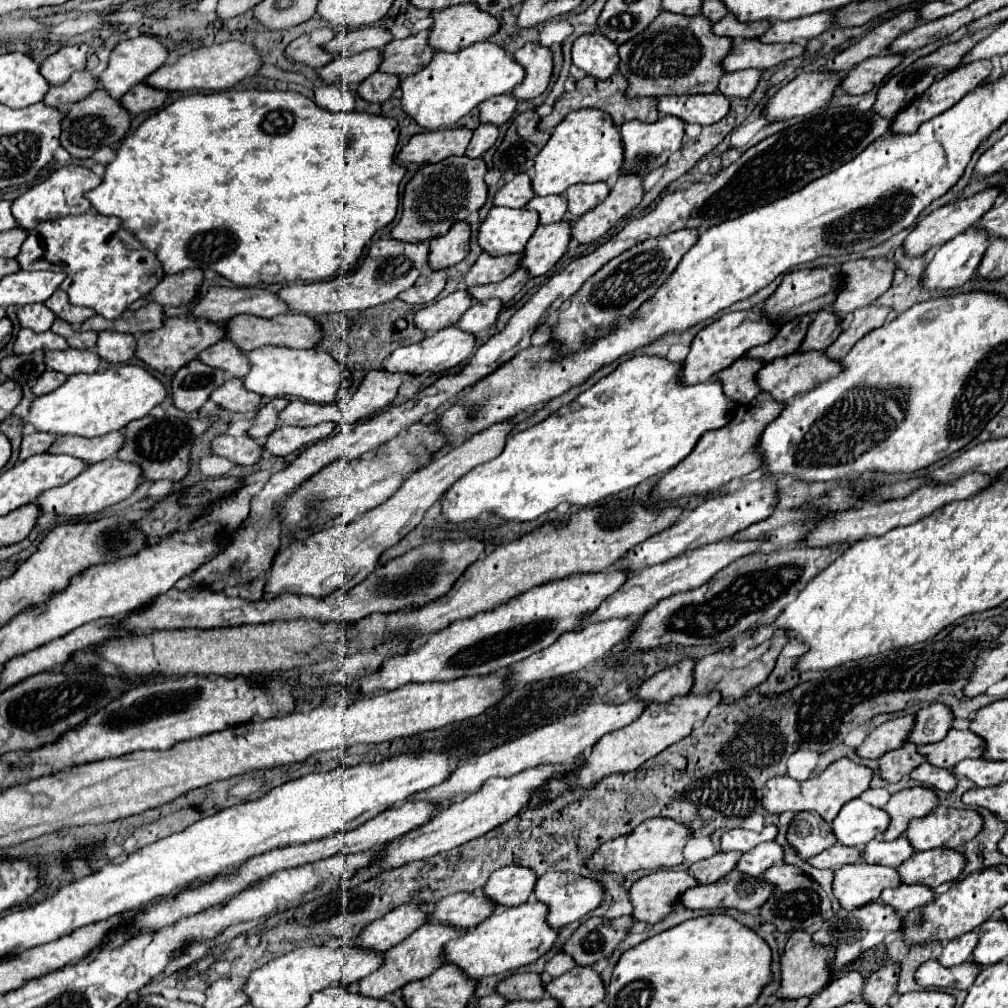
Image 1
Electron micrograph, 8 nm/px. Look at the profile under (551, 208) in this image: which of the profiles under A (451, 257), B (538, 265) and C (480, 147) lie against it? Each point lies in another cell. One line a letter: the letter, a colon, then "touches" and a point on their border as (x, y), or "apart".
A: apart
B: touches (551, 222)
C: apart

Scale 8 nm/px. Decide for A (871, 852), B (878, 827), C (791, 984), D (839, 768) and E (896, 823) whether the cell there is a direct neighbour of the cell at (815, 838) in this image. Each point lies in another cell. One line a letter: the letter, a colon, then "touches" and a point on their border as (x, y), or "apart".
A: apart
B: touches (832, 833)
C: apart
D: touches (817, 813)
E: apart

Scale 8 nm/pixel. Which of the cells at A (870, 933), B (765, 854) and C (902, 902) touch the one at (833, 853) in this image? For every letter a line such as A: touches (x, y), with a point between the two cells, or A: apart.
A: apart
B: apart
C: apart

